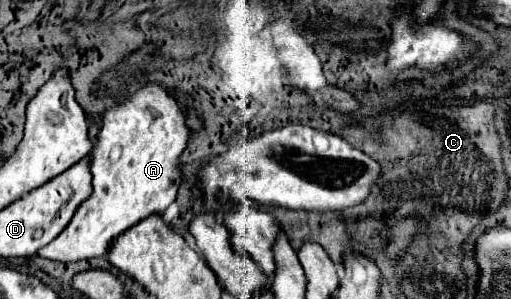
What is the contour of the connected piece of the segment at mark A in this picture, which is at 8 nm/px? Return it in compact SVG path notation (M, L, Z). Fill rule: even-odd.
M140 86L136 94L130 94L120 106L110 106L102 114L102 130L98 134L98 142L92 150L92 196L80 204L72 222L60 232L56 240L38 250L38 256L60 260L60 262L76 262L88 260L96 256L106 256L112 240L122 234L126 228L144 220L150 214L162 214L170 202L176 200L176 194L182 186L182 162L180 156L186 150L188 128L184 126L184 118L176 102L166 94L164 86Z

